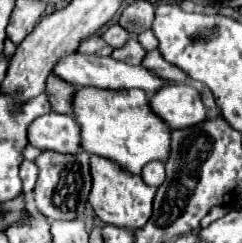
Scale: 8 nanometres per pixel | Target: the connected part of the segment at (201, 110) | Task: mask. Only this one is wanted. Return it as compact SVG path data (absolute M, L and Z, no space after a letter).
M168 84L160 88L152 96L150 106L172 130L198 126L208 120L208 108L202 102L202 94L186 84Z

